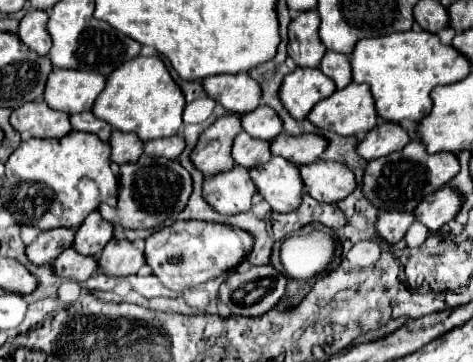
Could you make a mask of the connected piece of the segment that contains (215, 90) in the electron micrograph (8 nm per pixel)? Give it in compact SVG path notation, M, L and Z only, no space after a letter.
M218 74L202 78L204 92L226 110L236 114L252 112L260 104L260 86L248 74Z

